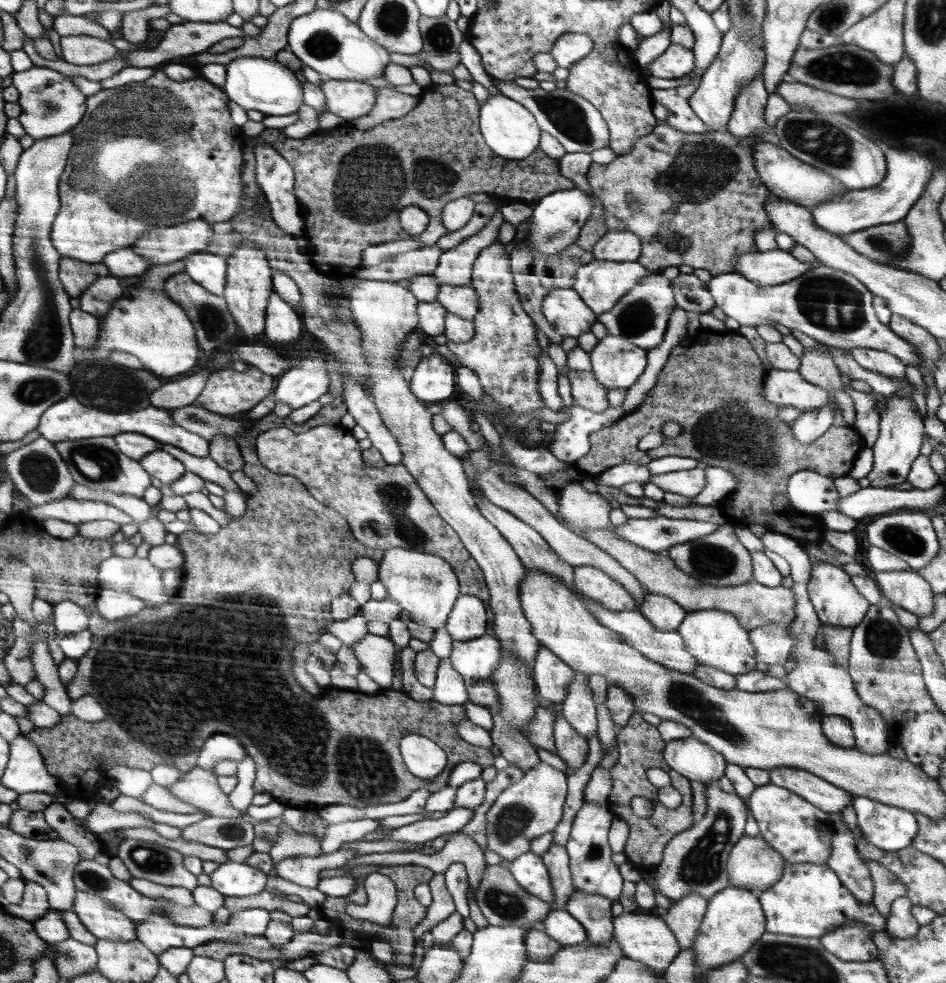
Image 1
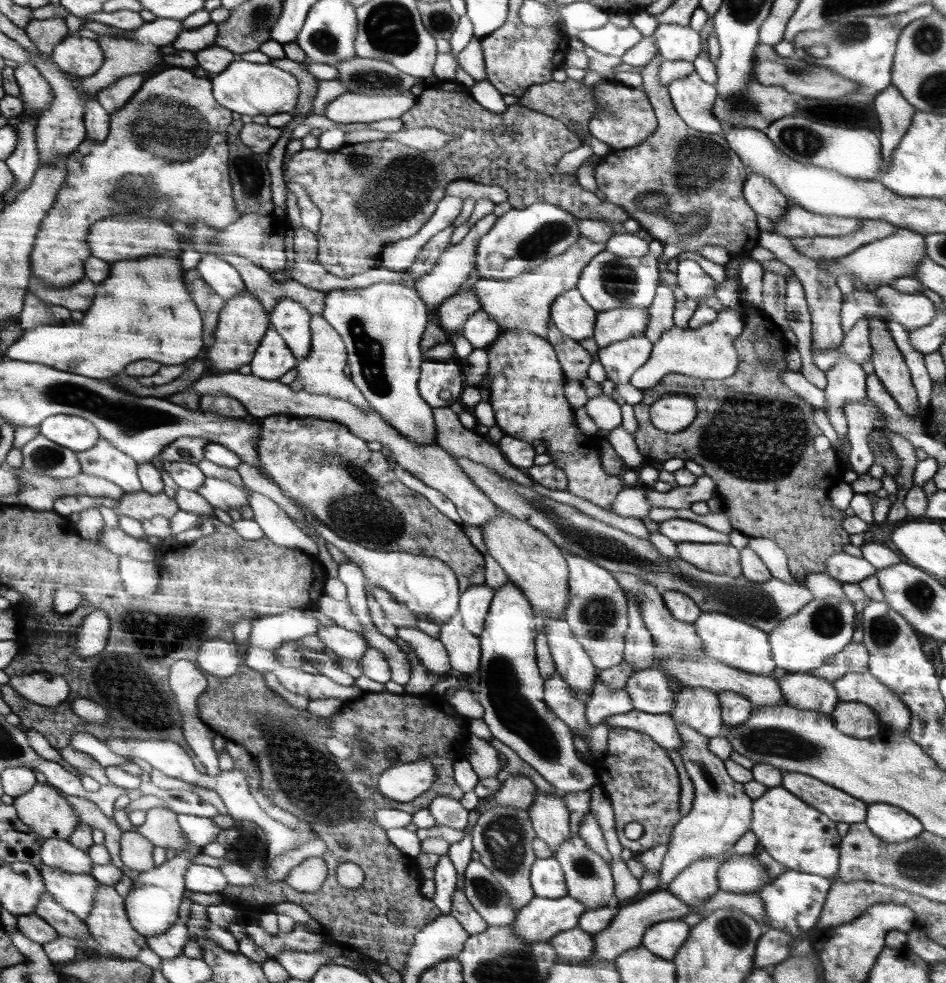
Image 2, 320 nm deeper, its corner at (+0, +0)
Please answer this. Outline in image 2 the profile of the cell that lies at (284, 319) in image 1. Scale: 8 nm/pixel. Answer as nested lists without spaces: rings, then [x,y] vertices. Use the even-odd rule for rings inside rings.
[[[270,327],[252,362],[249,362],[251,374],[262,379],[279,380],[295,368],[294,358],[283,338],[276,333],[275,328]]]

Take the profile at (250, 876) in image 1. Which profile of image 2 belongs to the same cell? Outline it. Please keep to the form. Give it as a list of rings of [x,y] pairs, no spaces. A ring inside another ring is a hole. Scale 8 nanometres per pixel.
[[[192,864],[189,871],[186,871],[185,874],[186,890],[188,891],[220,894],[228,887],[228,881],[226,881],[224,874],[220,872],[220,868]]]

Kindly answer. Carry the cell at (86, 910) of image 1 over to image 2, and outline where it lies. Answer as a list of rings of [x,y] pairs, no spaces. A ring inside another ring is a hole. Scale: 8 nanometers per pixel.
[[[43,865],[39,868],[44,889],[58,904],[81,919],[88,916],[100,882],[91,875],[74,874]]]

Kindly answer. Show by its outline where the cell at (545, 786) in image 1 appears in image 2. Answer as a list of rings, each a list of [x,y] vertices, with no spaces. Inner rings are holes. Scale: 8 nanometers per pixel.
[[[503,804],[491,806],[480,814],[470,836],[473,850],[480,855],[479,862],[486,866],[486,869],[494,874],[494,879],[504,887],[506,895],[510,897],[510,905],[516,911],[528,905],[530,900],[535,898],[530,884],[530,870],[536,860],[532,847],[536,834],[532,829],[528,810]]]

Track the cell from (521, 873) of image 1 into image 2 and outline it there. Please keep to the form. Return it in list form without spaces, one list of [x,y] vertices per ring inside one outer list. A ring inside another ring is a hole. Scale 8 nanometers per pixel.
[[[556,858],[536,859],[530,871],[532,892],[538,898],[561,899],[568,895],[565,873]]]

